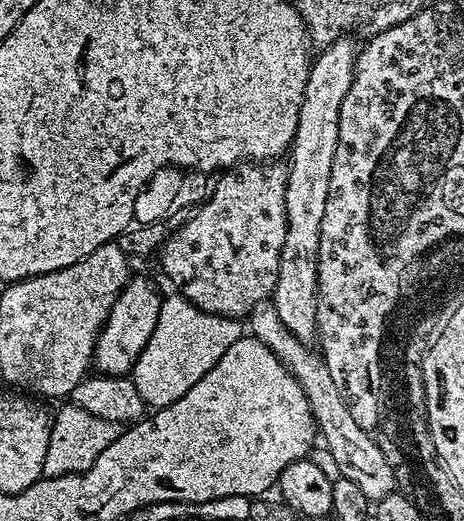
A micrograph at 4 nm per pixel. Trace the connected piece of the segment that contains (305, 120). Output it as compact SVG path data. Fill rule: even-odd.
M347 36L345 38L337 38L330 46L325 47L321 51L322 54L313 59L310 63L310 76L308 78L308 84L304 90L304 100L300 104L300 116L298 117L298 127L296 128L296 136L294 137L294 144L288 151L288 173L286 176L286 240L285 246L282 249L281 268L278 274L277 288L272 295L272 305L275 312L280 316L280 320L290 329L298 341L303 344L310 344L310 341L314 342L318 333L318 249L320 248L320 228L322 227L322 221L324 220L324 206L328 204L328 184L332 180L332 160L336 160L336 146L338 144L338 137L340 136L340 106L344 104L344 96L348 96L348 88L352 88L352 76L354 75L354 61L358 59L359 47L354 46L355 39Z

